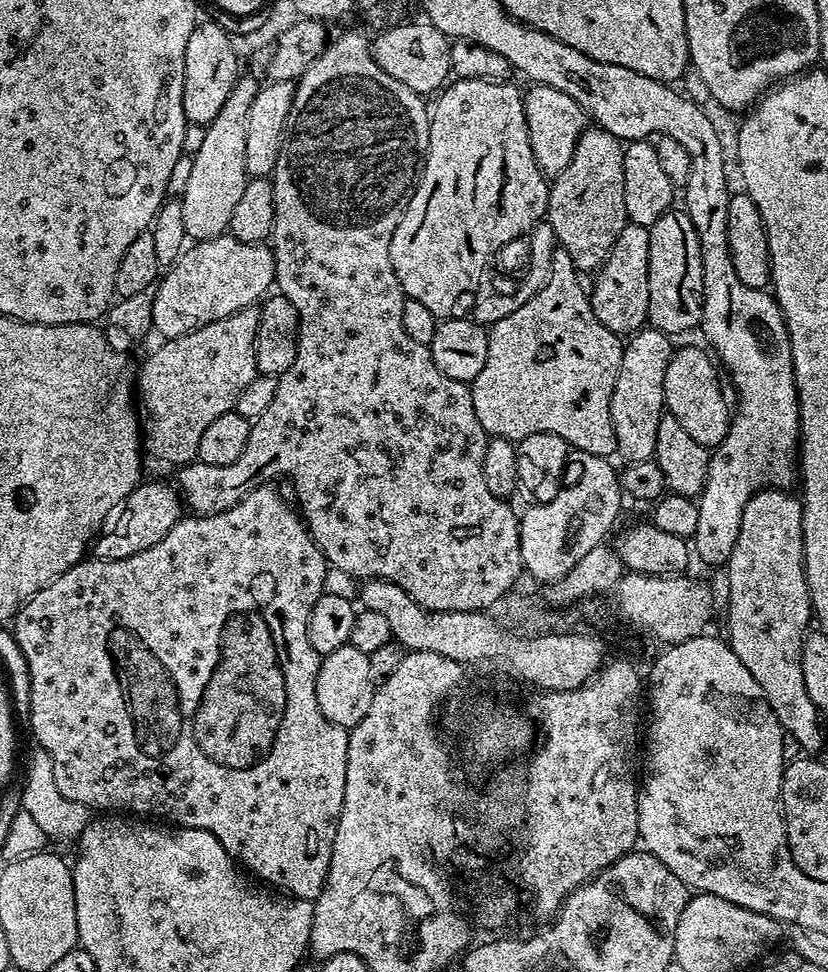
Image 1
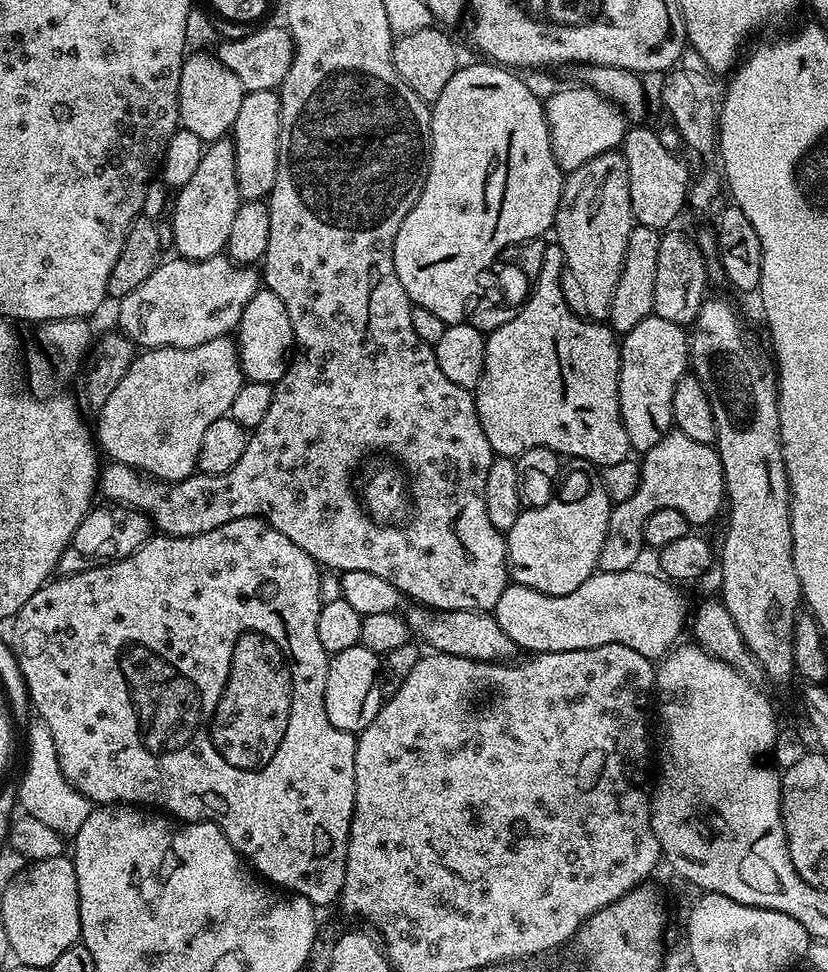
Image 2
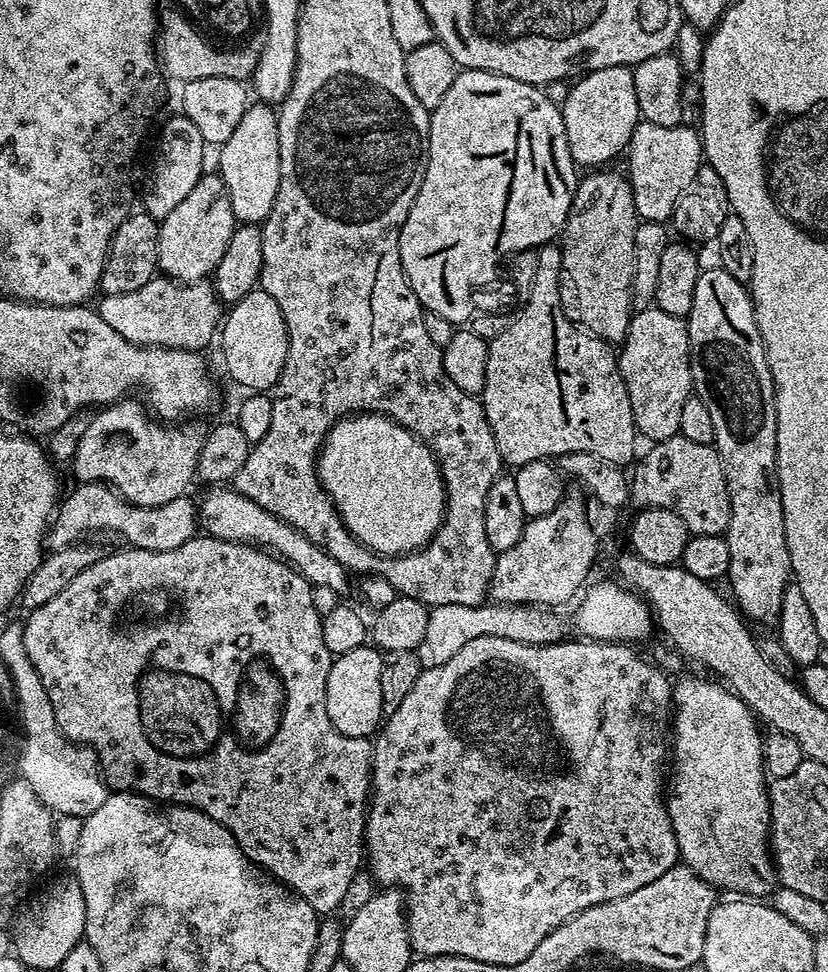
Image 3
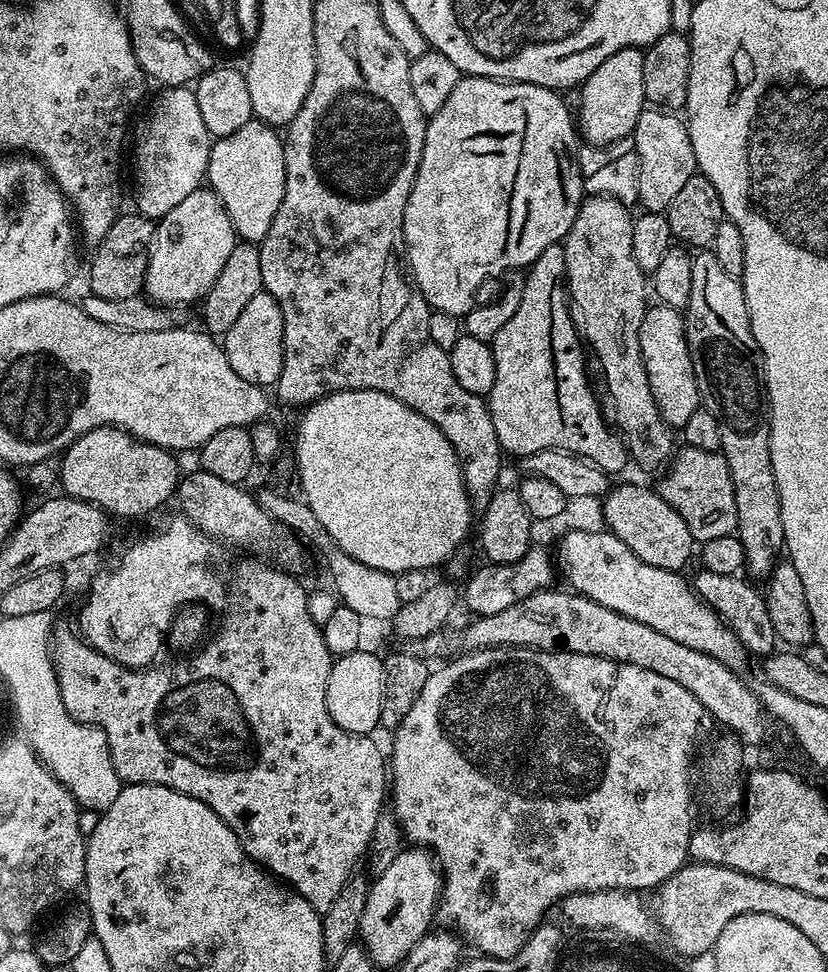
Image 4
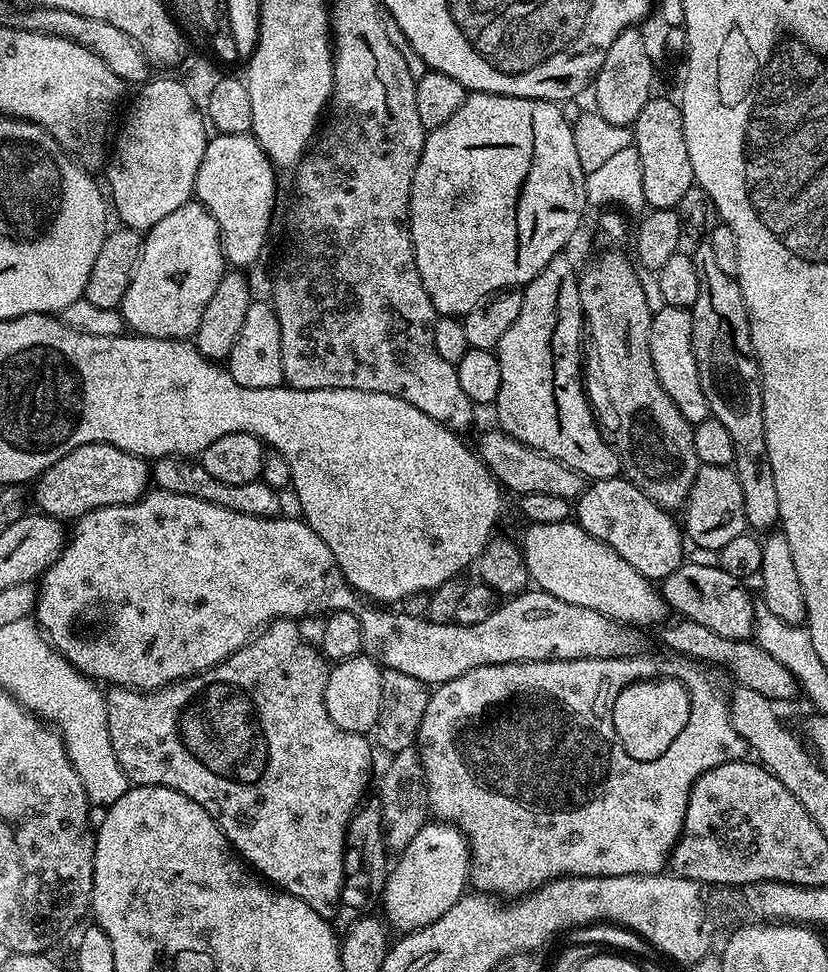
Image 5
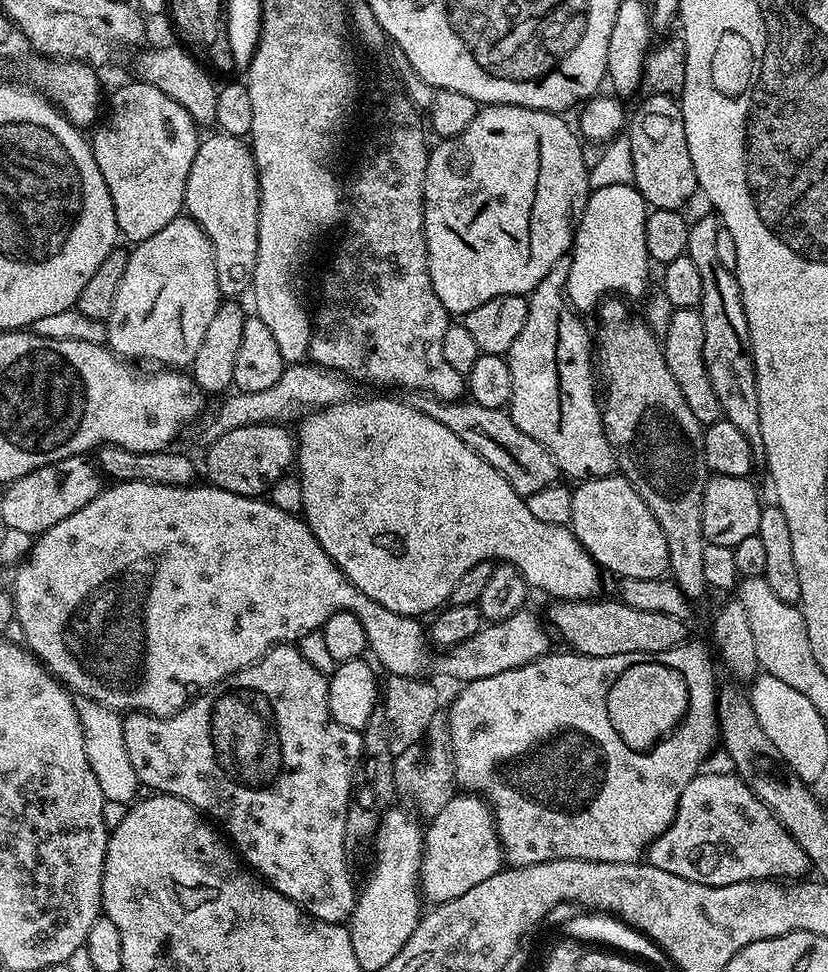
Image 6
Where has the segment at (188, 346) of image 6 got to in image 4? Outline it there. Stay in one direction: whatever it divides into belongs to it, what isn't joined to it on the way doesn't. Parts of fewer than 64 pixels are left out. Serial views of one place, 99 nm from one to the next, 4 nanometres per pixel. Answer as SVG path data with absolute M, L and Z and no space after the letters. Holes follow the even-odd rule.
M207 186L198 187L194 194L182 198L170 214L155 221L155 225L144 279L147 299L157 306L203 301L214 286L214 278L222 274L222 266L226 266L230 250L234 250L238 242L222 198Z

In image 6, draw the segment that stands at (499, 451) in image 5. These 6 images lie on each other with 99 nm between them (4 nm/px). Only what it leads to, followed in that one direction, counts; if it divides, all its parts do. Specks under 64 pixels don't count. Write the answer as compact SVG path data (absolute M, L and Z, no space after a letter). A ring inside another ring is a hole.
M427 394L417 395L414 403L422 414L442 422L446 430L454 430L454 434L458 434L458 438L462 438L462 442L466 442L470 450L474 450L483 460L490 462L490 466L494 466L494 470L498 470L498 474L502 474L506 482L514 486L519 496L527 498L530 494L538 494L538 490L557 483L556 459L542 445L534 442L530 434L522 434L522 430L514 426L512 417L505 409L478 406L471 398L445 402Z

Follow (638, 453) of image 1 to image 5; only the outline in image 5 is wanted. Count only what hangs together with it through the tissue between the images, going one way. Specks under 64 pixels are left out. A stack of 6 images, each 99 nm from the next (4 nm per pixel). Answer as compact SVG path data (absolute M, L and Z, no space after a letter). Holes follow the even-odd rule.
M670 306L653 312L650 326L650 362L654 362L654 374L658 374L658 382L678 410L682 410L682 418L694 426L698 422L709 419L710 413L706 394L702 394L702 382L698 378L698 362L694 358L692 345L692 313L687 308Z

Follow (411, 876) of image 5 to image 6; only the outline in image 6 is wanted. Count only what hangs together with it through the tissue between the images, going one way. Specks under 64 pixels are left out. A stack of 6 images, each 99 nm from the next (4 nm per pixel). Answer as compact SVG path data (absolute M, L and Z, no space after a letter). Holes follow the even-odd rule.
M456 794L424 828L424 861L420 867L423 899L437 905L462 898L478 882L494 878L505 860L491 804L480 794Z

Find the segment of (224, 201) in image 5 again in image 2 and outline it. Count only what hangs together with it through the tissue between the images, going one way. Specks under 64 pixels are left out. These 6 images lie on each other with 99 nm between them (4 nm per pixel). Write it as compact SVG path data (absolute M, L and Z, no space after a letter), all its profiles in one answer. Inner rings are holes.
M254 90L245 92L242 107L238 109L238 118L230 139L236 151L236 177L238 190L244 200L264 200L272 192L278 150L280 149L280 94L276 90Z

